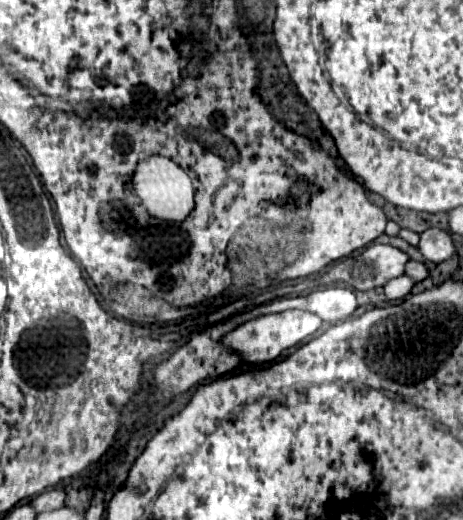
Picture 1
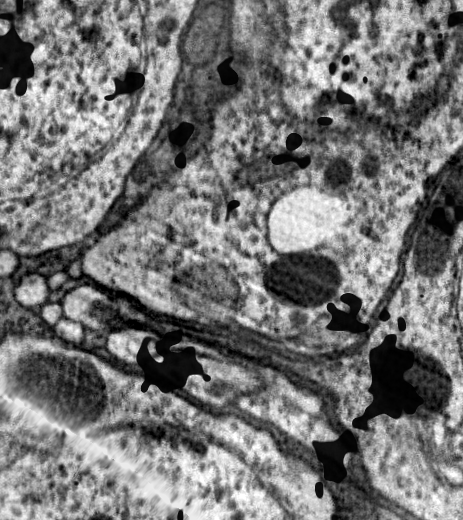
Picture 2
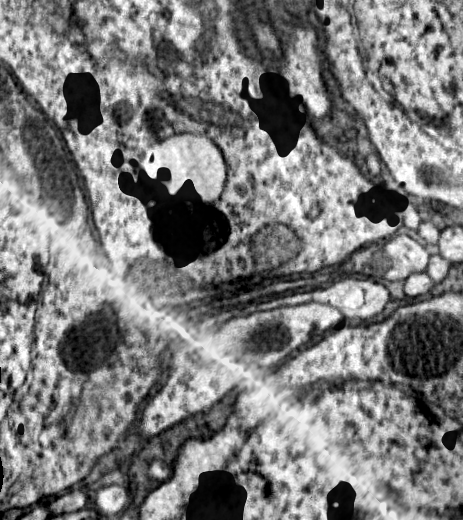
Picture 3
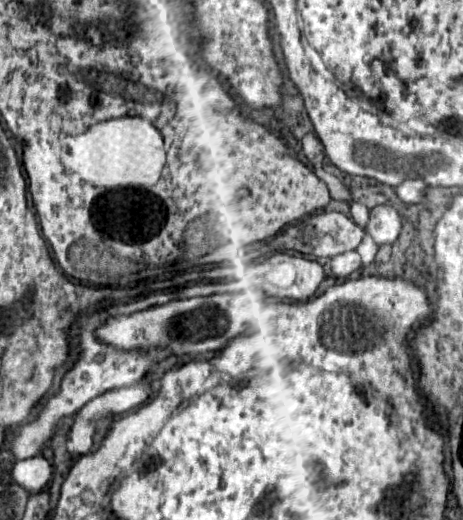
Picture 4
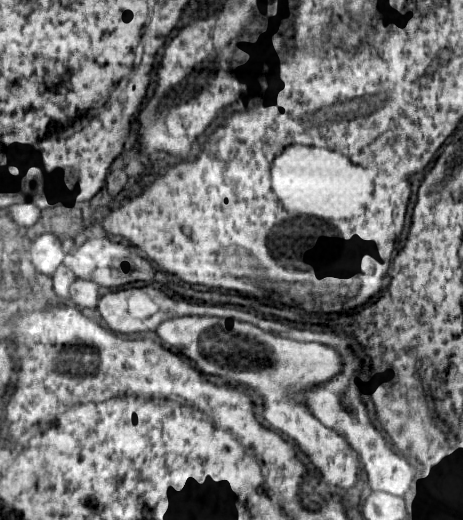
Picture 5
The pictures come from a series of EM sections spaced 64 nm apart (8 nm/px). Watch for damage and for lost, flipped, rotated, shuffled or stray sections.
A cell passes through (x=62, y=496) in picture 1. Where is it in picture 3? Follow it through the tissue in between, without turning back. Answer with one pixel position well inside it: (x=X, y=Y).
(x=74, y=501)

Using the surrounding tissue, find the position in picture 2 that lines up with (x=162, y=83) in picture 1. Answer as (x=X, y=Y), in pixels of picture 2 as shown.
(x=295, y=118)

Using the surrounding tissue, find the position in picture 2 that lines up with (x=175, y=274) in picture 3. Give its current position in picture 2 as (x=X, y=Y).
(x=316, y=324)

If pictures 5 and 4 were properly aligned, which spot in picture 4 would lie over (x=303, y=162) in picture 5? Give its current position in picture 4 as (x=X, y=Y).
(x=133, y=133)

